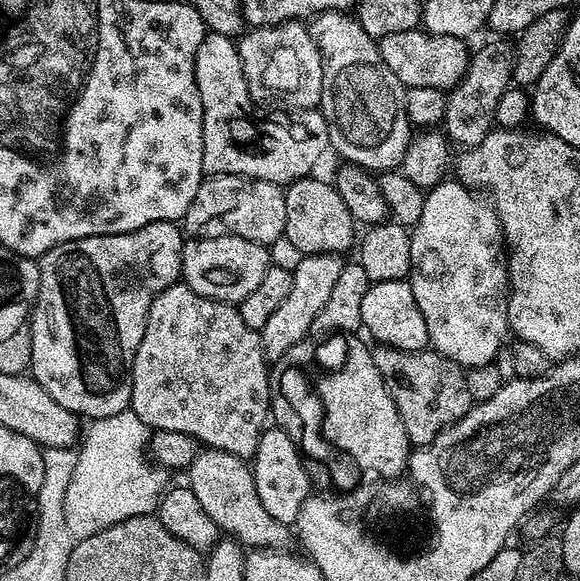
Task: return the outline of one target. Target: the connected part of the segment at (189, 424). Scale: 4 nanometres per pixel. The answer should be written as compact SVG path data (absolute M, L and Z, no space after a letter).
M184 284L169 286L151 304L151 312L147 316L147 328L143 332L143 340L139 340L139 348L135 352L133 361L133 383L129 404L136 416L139 416L143 424L149 426L153 432L166 430L186 434L191 436L194 442L204 444L210 450L231 452L235 456L249 460L257 451L262 430L266 429L265 417L271 414L271 374L269 378L269 370L265 365L267 365L267 359L265 349L261 346L260 333L247 328L247 324L243 324L243 316L236 305L216 302L215 299L207 296L199 296L199 292L195 292L190 286Z

